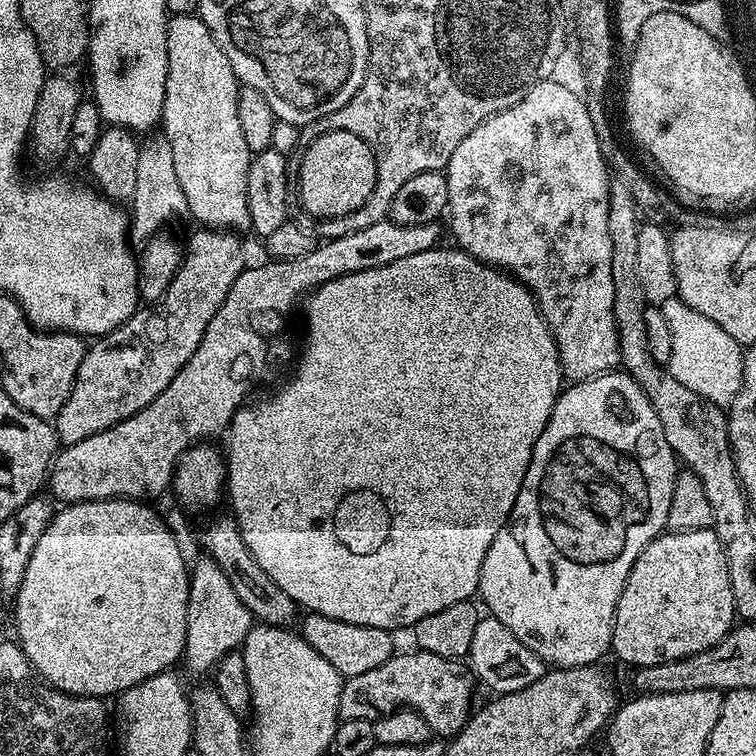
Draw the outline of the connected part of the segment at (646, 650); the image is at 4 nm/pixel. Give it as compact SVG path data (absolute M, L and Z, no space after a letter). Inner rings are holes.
M712 528L685 532L665 530L647 544L630 570L626 586L618 598L611 651L614 656L616 652L622 663L632 664L633 669L658 666L710 650L726 633L732 631L737 620L728 559L724 544L716 537L715 531Z

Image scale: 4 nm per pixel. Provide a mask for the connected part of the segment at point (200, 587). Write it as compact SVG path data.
M203 558L197 564L193 563L190 568L188 582L188 613L186 614L186 642L184 643L183 663L188 663L192 672L211 673L217 662L226 654L237 651L243 645L246 634L252 629L254 617L246 606L242 606L238 594L234 594L234 586L230 586L229 579L211 558Z

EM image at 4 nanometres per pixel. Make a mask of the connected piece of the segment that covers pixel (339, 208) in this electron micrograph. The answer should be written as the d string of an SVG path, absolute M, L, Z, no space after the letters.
M333 132L316 142L313 155L298 167L296 174L303 206L312 215L331 220L358 210L367 202L375 185L377 164L369 144L362 138Z

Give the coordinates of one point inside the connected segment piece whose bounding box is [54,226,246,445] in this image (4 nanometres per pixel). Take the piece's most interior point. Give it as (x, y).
(127, 368)

